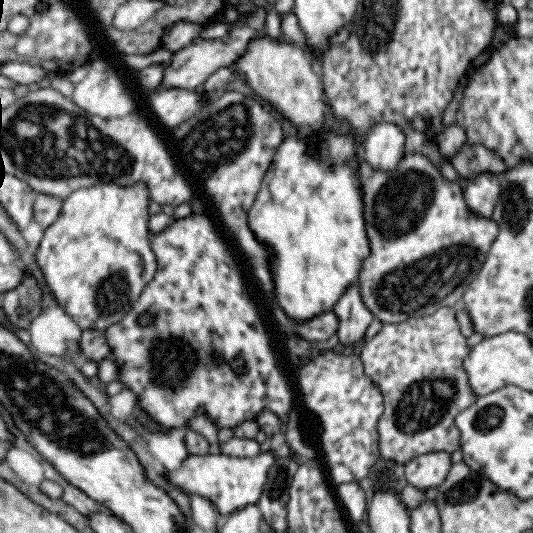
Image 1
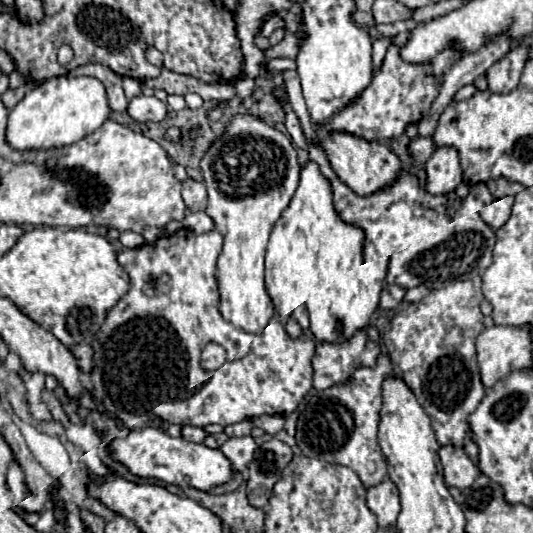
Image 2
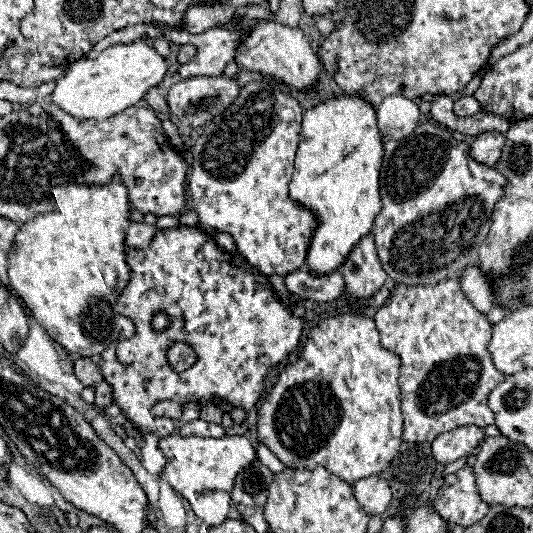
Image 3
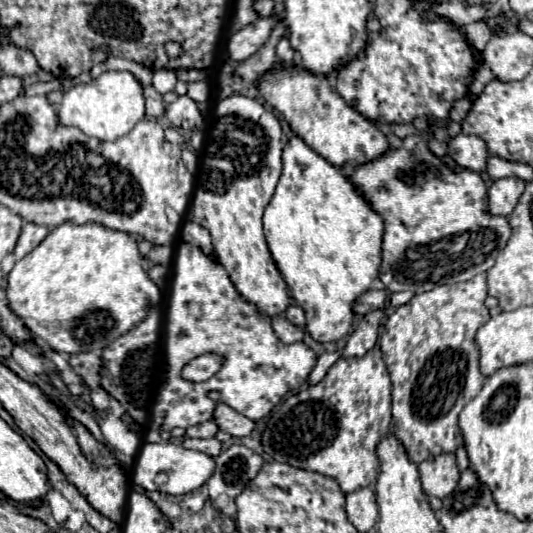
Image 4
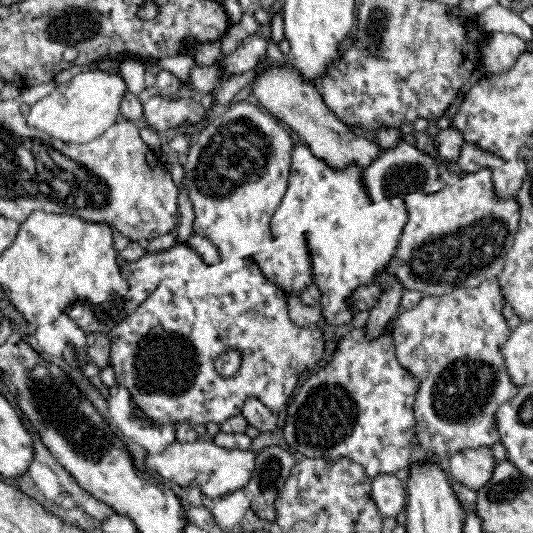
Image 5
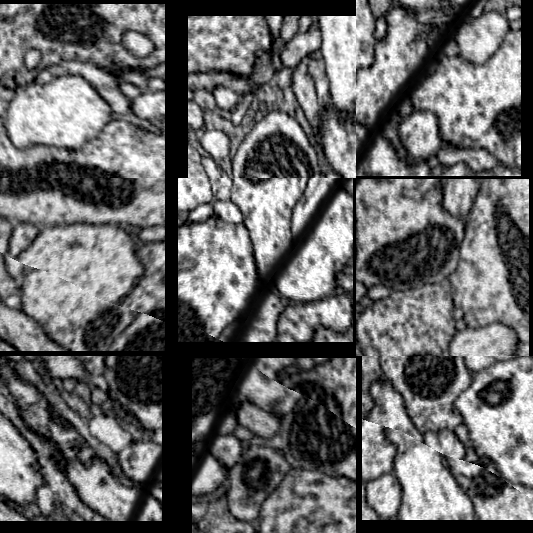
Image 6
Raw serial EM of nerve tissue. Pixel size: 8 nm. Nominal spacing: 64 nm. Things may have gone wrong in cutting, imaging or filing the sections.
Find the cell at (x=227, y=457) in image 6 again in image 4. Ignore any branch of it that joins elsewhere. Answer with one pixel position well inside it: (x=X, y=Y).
(x=210, y=446)

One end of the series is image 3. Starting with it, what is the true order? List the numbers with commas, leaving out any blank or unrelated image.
3, 1, 5, 4, 6, 2

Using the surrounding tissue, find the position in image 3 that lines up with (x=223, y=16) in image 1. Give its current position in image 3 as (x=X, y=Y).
(x=237, y=11)

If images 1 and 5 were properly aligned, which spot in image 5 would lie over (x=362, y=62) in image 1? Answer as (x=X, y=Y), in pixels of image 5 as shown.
(x=357, y=69)

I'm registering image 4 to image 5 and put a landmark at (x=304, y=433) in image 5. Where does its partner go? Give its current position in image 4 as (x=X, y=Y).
(x=278, y=440)

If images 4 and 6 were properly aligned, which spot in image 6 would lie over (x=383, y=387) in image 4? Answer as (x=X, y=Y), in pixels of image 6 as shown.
(x=374, y=362)

